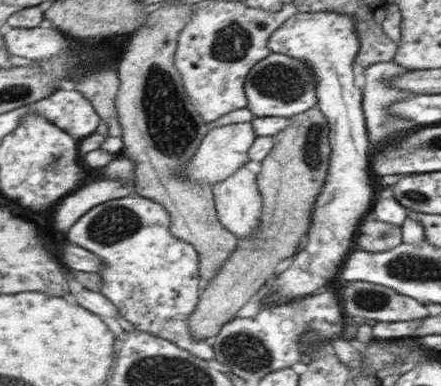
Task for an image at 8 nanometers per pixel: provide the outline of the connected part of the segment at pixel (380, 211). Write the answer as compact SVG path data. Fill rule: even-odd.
M405 175L378 177L377 186L382 186L382 190L377 192L376 204L371 218L380 219L381 222L389 222L389 224L395 224L395 226L403 224L410 209L401 206L399 200L393 196L393 185L401 177L405 177Z

